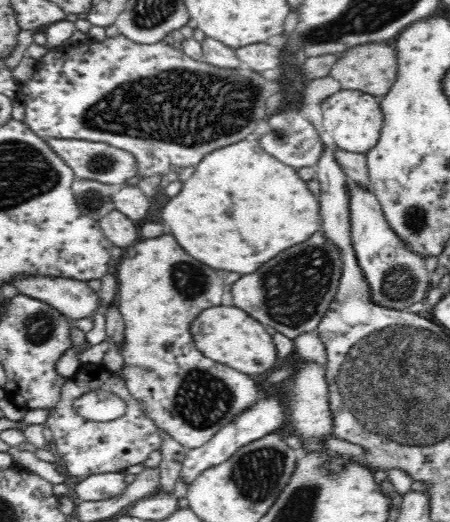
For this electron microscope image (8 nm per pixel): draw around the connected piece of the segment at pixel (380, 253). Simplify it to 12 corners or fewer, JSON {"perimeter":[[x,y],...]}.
{"perimeter":[[349,181],[351,239],[372,303],[427,297],[426,257],[388,225],[372,189]]}

